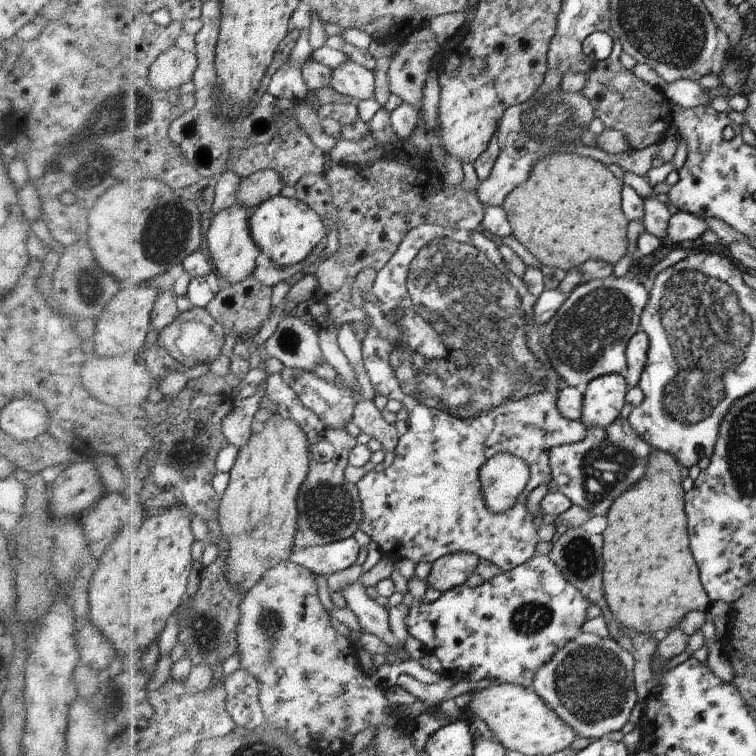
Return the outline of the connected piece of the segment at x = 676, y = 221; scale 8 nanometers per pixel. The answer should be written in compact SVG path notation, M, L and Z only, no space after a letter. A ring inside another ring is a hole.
M678 211L669 220L667 238L671 243L688 242L700 238L706 230L710 229L708 223L698 215L686 211Z

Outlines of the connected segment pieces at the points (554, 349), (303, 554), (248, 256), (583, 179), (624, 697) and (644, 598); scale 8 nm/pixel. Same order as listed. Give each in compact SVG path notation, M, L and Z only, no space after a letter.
M612 274L604 279L580 283L542 328L542 346L545 346L546 354L549 354L551 365L562 384L568 387L578 386L592 383L594 378L624 374L627 368L628 344L640 330L641 317L648 304L649 294L646 288L635 279L615 278Z
M352 537L327 545L294 549L294 562L310 567L316 575L331 576L354 566L360 558L362 546Z
M236 204L228 210L221 212L211 223L207 232L207 243L211 252L211 260L222 276L223 282L232 286L248 279L256 270L256 260L263 252L261 246L254 240L251 229L251 216L253 211Z
M554 153L538 159L526 182L514 187L501 206L511 224L511 234L518 239L544 266L562 268L567 272L580 267L589 258L615 264L627 254L629 220L622 206L622 186L626 182L614 174L606 162L575 153Z
M582 633L564 649L558 649L554 658L538 669L532 687L561 719L565 719L573 727L577 737L597 741L609 732L618 732L628 722L628 716L638 700L634 690L632 666L634 657L614 639L609 636L600 638L594 634Z
M653 449L645 476L622 493L606 515L603 587L607 612L624 630L661 636L690 611L705 611L708 595L692 558L686 532L682 474L674 455Z

